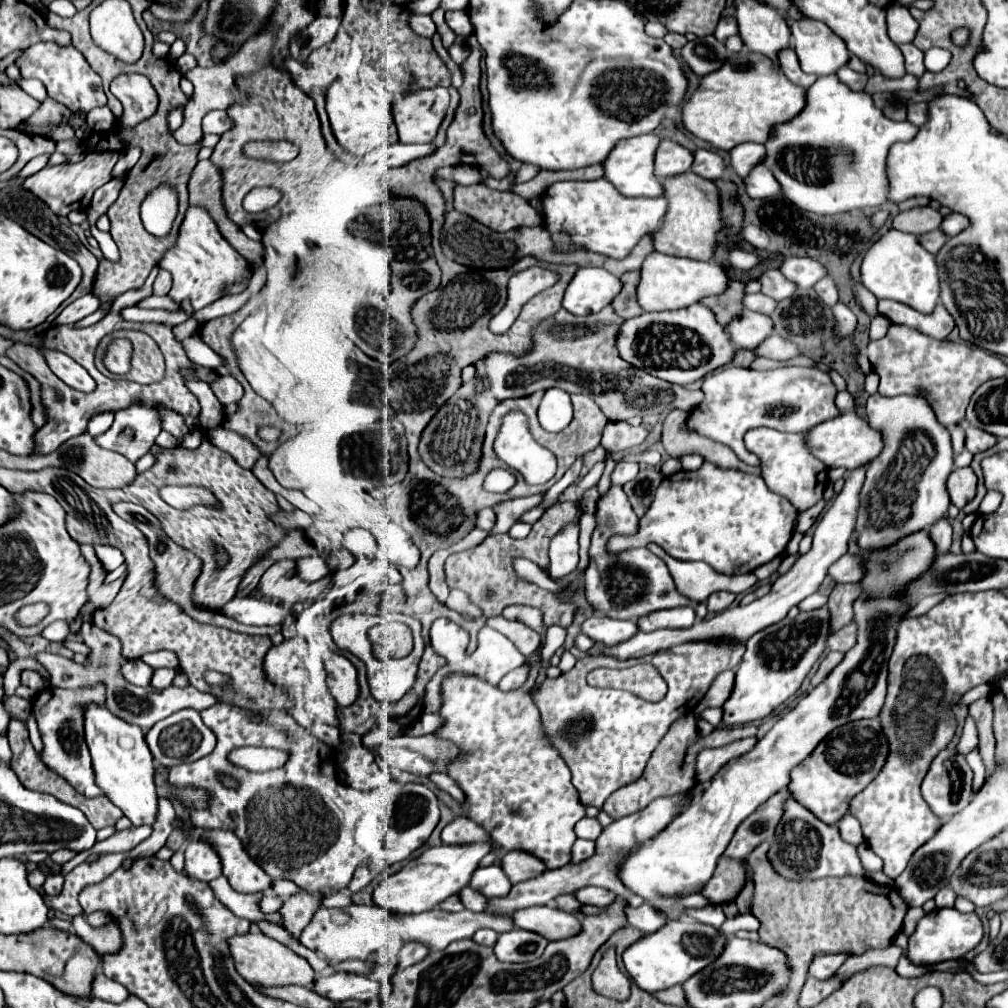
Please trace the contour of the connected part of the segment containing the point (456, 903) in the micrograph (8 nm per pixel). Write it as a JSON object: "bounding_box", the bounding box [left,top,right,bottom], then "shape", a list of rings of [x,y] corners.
{"bounding_box":[437,895,463,913],"shape":[[[457,895],[447,897],[447,899],[445,899],[445,901],[441,901],[437,907],[439,907],[439,909],[443,909],[443,911],[449,911],[449,913],[463,911],[463,905],[461,905],[461,901],[459,901],[459,897],[457,897]]]}

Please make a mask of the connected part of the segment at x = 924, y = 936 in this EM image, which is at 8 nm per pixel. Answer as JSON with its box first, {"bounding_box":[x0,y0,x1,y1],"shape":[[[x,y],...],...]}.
{"bounding_box":[907,909,983,965],"shape":[[[935,909],[917,923],[915,933],[909,937],[907,959],[913,965],[935,965],[949,959],[961,959],[981,941],[981,937],[983,925],[975,913],[961,913],[957,909]]]}

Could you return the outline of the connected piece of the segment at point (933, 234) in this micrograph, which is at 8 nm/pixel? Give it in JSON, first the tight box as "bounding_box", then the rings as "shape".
{"bounding_box":[919,229,945,255],"shape":[[[935,229],[935,231],[929,231],[929,233],[921,235],[921,237],[919,237],[919,243],[921,243],[929,253],[935,255],[935,253],[943,247],[943,243],[945,243],[945,235],[943,235],[943,231]]]}

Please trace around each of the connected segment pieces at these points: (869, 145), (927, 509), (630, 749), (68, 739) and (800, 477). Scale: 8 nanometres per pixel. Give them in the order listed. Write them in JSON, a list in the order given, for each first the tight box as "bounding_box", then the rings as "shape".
[{"bounding_box":[763,75,917,215],"shape":[[[837,75],[819,77],[809,93],[807,103],[793,119],[773,125],[767,141],[763,143],[767,155],[763,165],[771,169],[775,179],[781,185],[783,195],[799,209],[811,211],[817,215],[835,215],[853,209],[865,207],[881,207],[887,201],[887,177],[885,177],[885,159],[889,147],[895,141],[909,141],[917,133],[917,127],[909,121],[891,121],[881,109],[877,109],[871,101],[871,95],[865,91],[851,91],[845,83],[837,79]]]},{"bounding_box":[855,395,953,549],"shape":[[[869,395],[867,421],[881,433],[883,451],[869,463],[867,479],[861,489],[855,531],[859,533],[859,545],[863,545],[863,549],[869,549],[871,545],[887,545],[887,541],[897,541],[903,533],[925,529],[939,521],[939,517],[945,517],[951,503],[945,481],[953,469],[949,431],[935,419],[935,411],[925,399],[915,395]]]},{"bounding_box":[533,639,745,809],"shape":[[[709,639],[709,641],[689,641],[663,651],[653,653],[651,657],[631,659],[617,663],[629,667],[633,663],[651,663],[663,675],[669,685],[667,697],[659,703],[645,703],[641,699],[601,699],[595,697],[595,687],[589,687],[585,675],[597,667],[615,667],[615,659],[607,657],[583,657],[567,673],[561,673],[555,679],[545,679],[539,691],[533,695],[535,705],[541,711],[541,721],[545,733],[551,737],[551,743],[559,749],[563,761],[571,769],[573,785],[579,791],[579,797],[585,805],[601,809],[605,799],[619,787],[641,777],[647,761],[651,759],[653,749],[667,733],[669,725],[679,717],[693,711],[697,703],[707,693],[711,681],[723,669],[735,669],[741,663],[745,653],[743,643],[727,639]]]},{"bounding_box":[33,683,105,797],"shape":[[[105,683],[93,685],[93,687],[83,687],[83,689],[57,689],[49,687],[33,697],[33,715],[43,739],[43,763],[47,763],[49,769],[59,773],[63,779],[67,779],[79,793],[87,797],[101,795],[103,791],[97,789],[95,779],[93,779],[93,769],[91,769],[91,757],[89,749],[85,743],[85,711],[89,703],[103,705],[105,703]]]},{"bounding_box":[745,427,827,511],"shape":[[[755,427],[749,429],[749,433],[745,435],[745,447],[759,457],[759,469],[765,485],[773,493],[787,497],[799,511],[813,507],[821,499],[827,485],[827,467],[821,461],[815,461],[815,457],[811,457],[809,449],[803,443],[803,437],[803,433],[793,435],[771,427]]]}]

